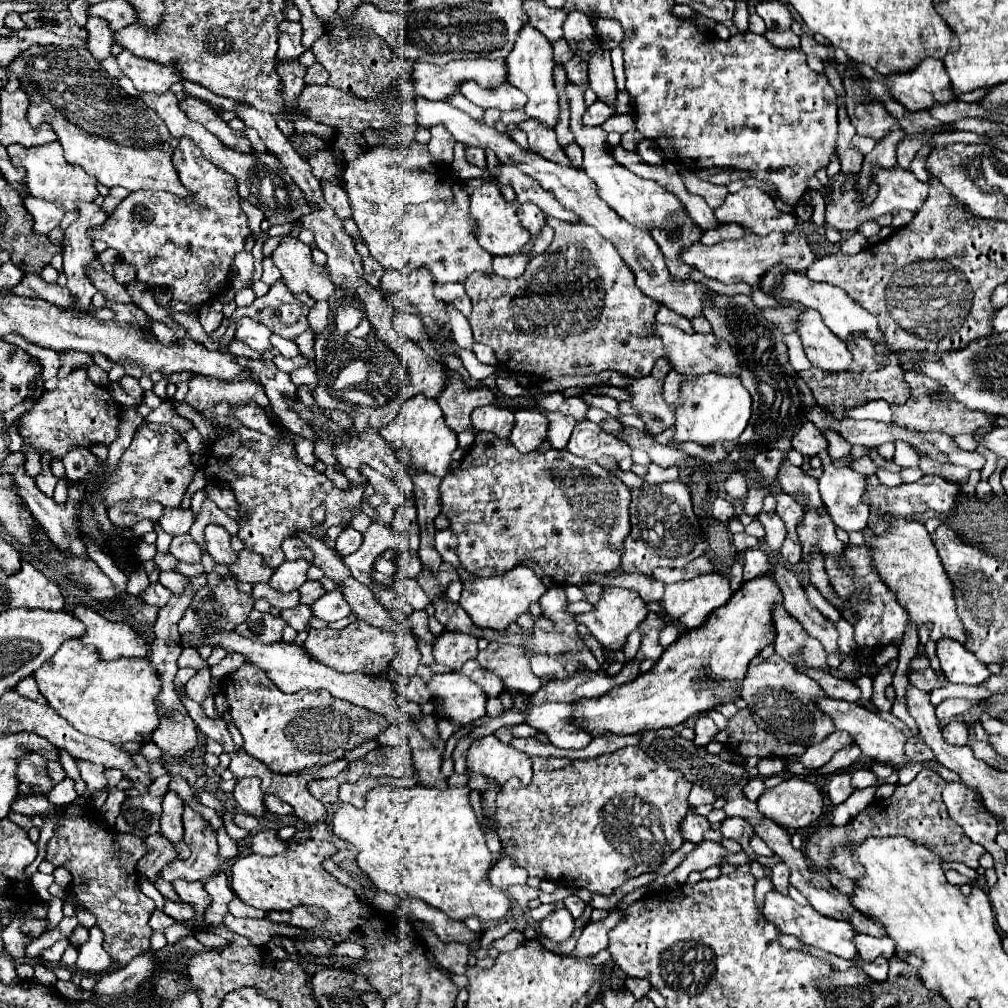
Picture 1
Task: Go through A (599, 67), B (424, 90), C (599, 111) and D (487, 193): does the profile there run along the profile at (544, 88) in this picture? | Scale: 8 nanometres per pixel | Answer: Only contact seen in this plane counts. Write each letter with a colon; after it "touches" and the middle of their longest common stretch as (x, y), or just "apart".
A: apart
B: touches (505, 71)
C: apart
D: apart

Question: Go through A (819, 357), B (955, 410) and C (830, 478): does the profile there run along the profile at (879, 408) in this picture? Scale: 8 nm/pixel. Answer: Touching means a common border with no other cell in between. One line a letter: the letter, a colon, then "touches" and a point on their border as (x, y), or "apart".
A: apart
B: touches (892, 413)
C: apart

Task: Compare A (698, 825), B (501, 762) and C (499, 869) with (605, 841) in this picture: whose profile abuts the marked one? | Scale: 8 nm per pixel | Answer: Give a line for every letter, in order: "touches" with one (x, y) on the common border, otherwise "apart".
A: touches (681, 823)
B: touches (519, 779)
C: touches (519, 865)

